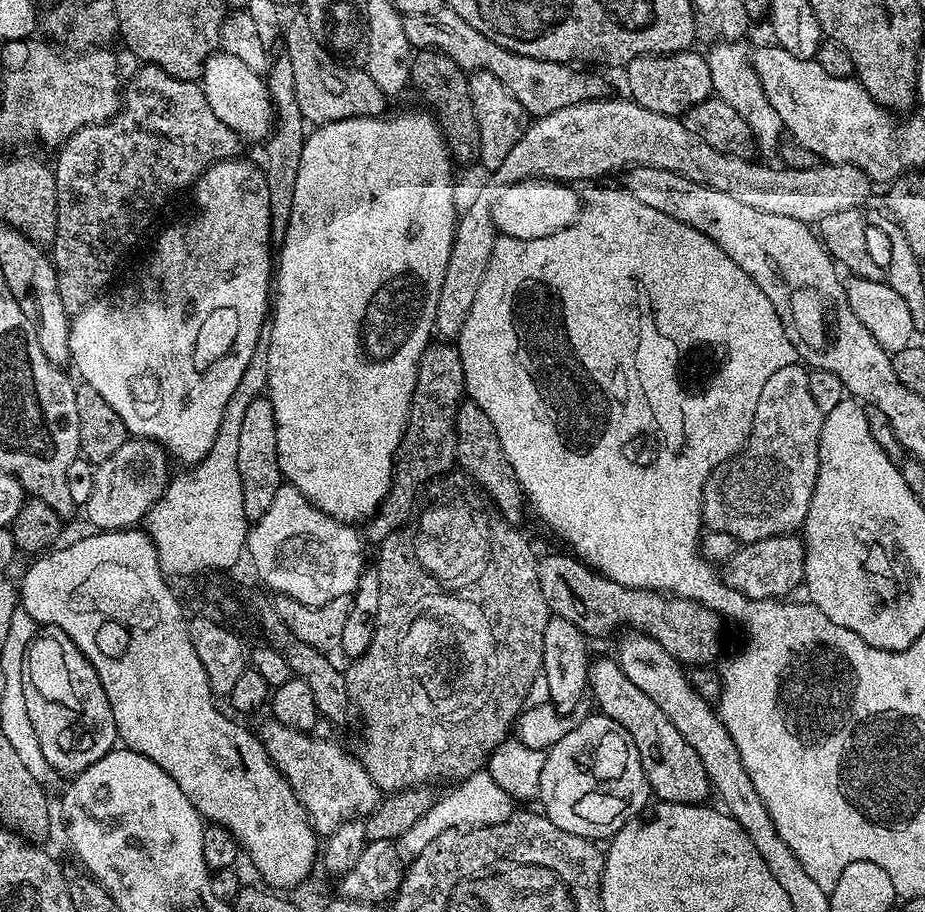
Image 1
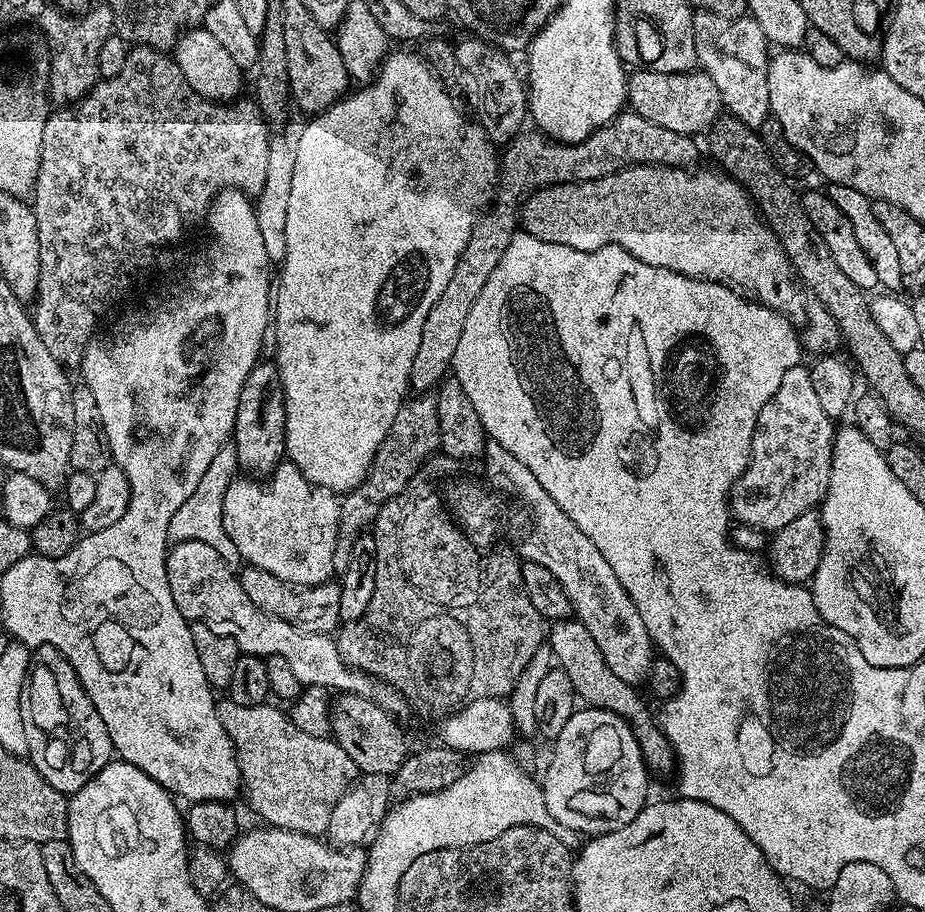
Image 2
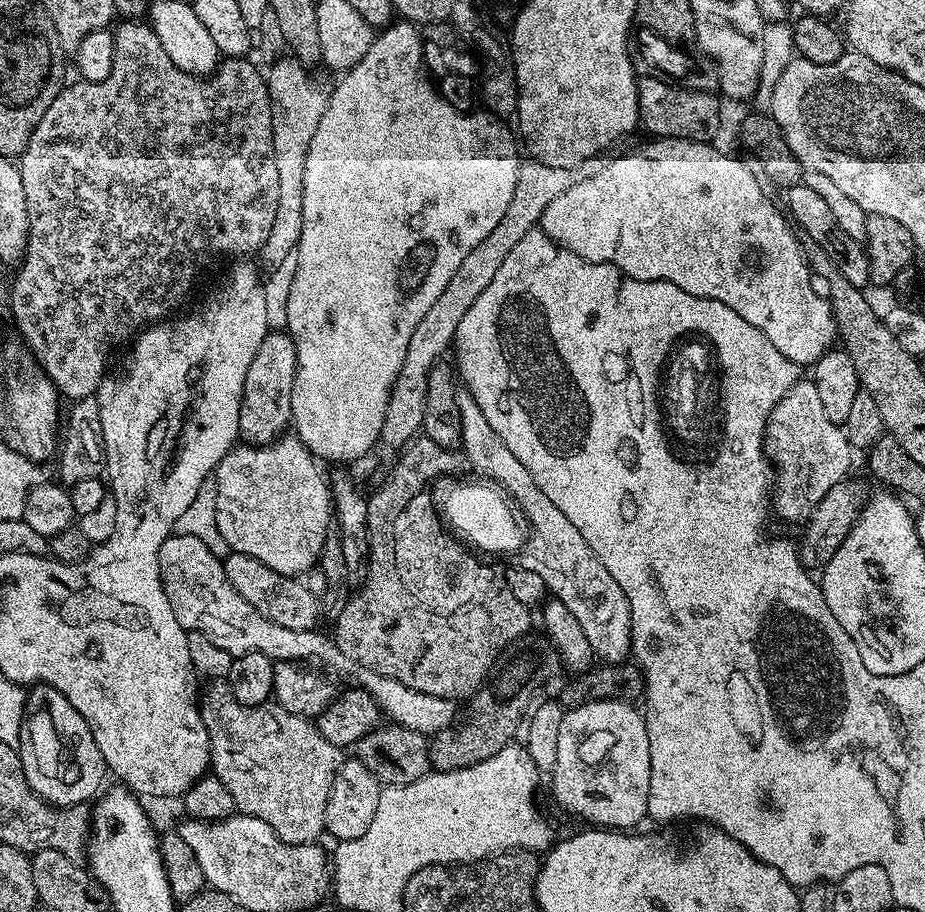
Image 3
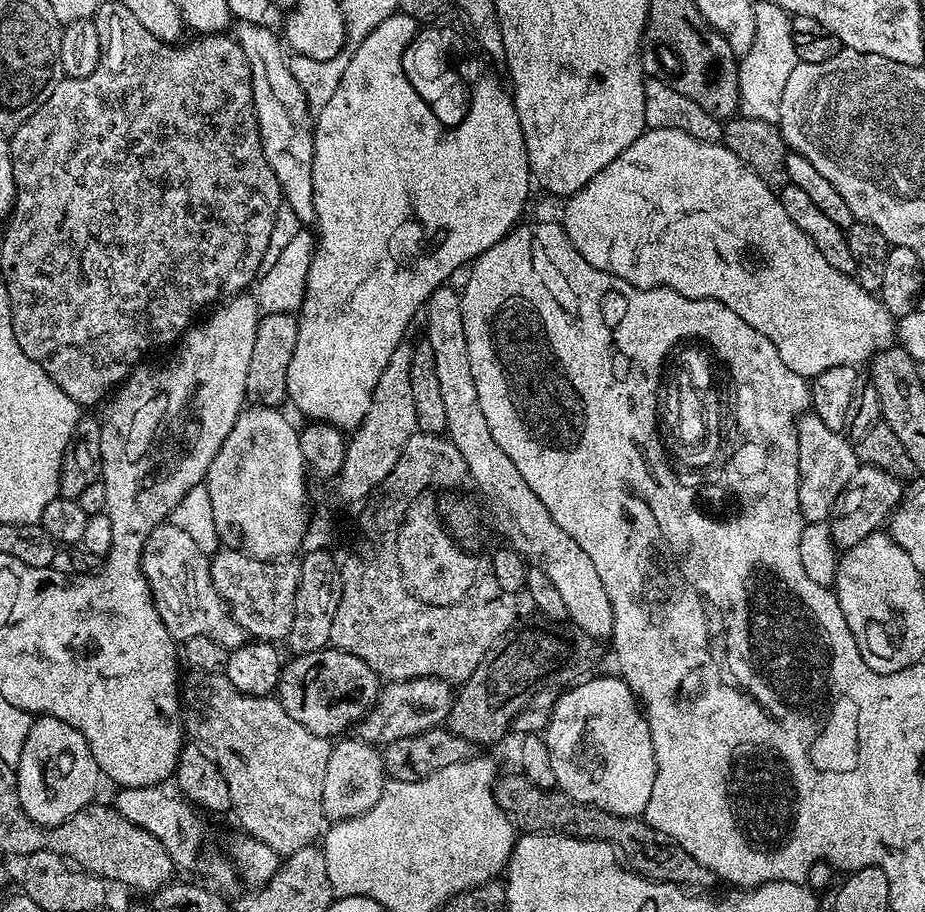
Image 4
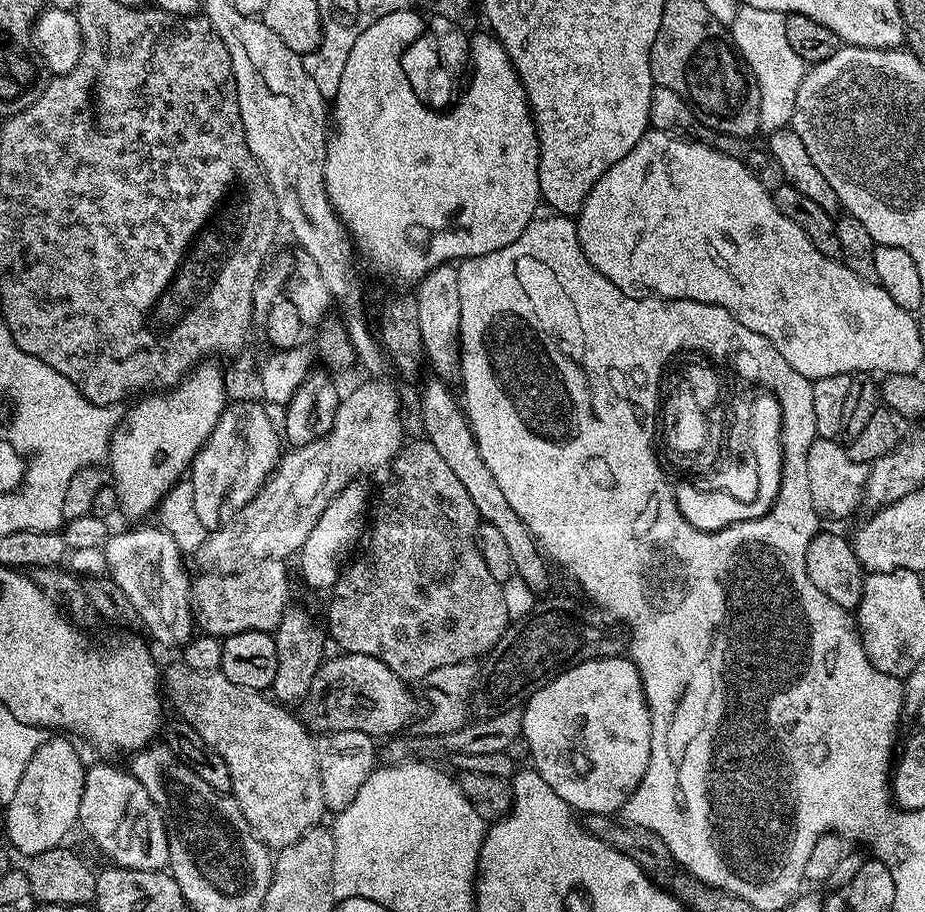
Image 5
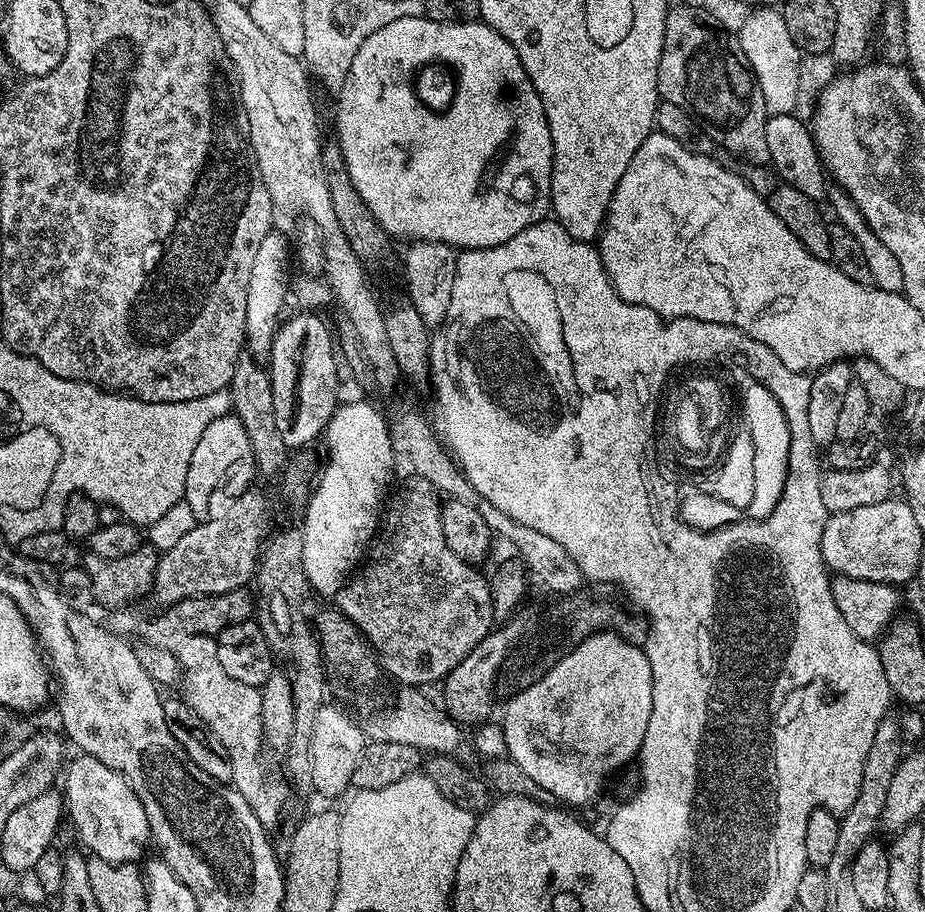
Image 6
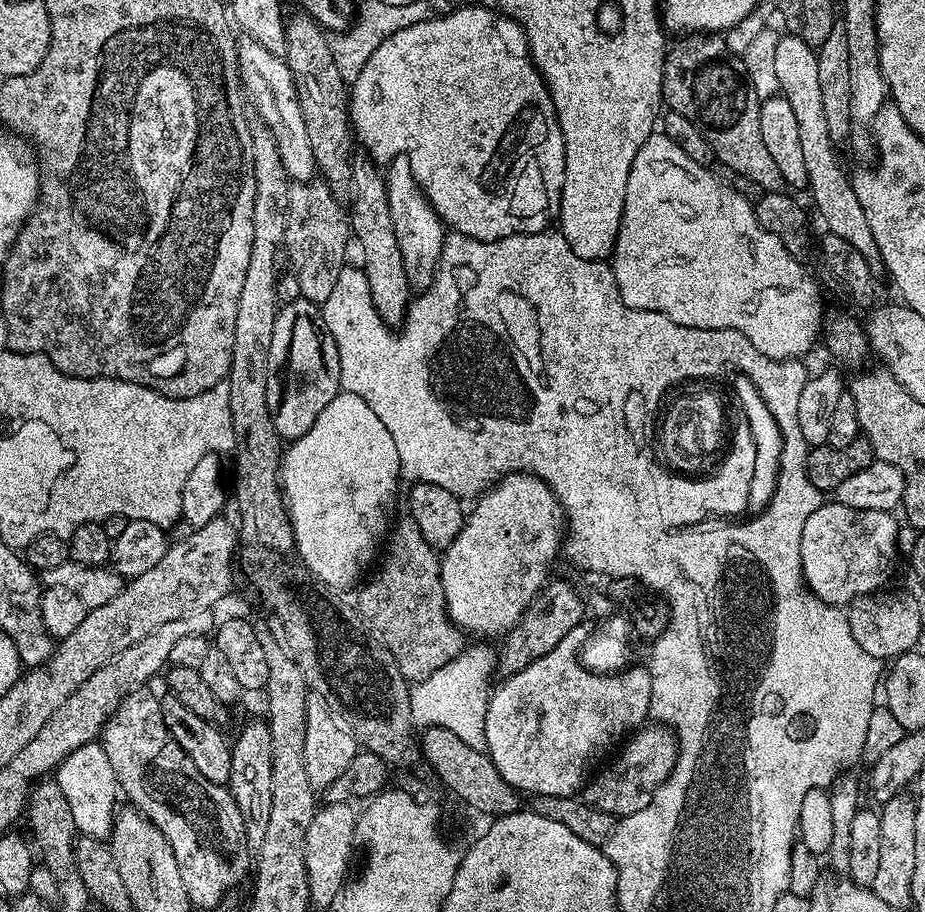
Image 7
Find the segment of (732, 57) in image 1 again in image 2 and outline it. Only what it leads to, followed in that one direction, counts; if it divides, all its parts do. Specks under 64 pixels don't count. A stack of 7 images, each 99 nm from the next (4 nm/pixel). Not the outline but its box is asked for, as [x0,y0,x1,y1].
[692,10,772,130]

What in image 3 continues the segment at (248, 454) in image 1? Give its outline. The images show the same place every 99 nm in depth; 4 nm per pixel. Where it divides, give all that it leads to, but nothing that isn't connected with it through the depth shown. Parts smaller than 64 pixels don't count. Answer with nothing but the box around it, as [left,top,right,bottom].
[238,331,298,444]

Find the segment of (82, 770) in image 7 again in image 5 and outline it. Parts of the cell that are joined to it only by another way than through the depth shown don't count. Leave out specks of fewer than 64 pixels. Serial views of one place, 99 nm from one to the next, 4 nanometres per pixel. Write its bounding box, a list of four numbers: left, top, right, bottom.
[79,762,168,872]

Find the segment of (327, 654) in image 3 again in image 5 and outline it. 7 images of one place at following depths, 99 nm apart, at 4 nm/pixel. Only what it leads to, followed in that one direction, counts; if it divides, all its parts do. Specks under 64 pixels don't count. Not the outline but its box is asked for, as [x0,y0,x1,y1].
[103,526,194,646]

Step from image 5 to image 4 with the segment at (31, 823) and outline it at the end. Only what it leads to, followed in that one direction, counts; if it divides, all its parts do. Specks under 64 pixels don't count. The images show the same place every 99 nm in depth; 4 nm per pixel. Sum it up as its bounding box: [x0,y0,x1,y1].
[14,715,102,828]

